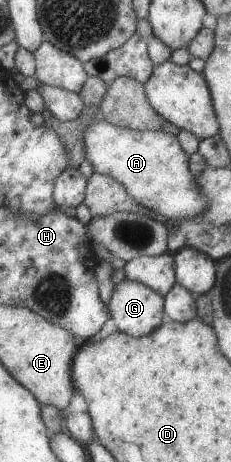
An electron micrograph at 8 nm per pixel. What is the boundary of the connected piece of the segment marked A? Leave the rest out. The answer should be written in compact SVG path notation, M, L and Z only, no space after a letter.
M99 116L90 122L83 131L85 159L93 165L96 174L113 177L127 189L127 192L140 205L159 213L164 219L182 219L202 216L207 208L205 195L199 188L195 176L190 171L189 155L182 149L177 136L165 131L140 131L130 128L121 128L108 123Z

